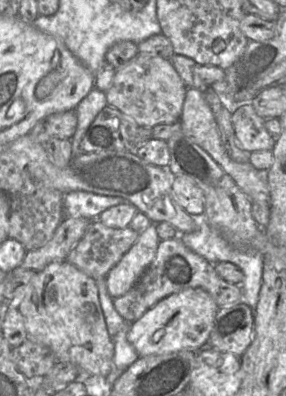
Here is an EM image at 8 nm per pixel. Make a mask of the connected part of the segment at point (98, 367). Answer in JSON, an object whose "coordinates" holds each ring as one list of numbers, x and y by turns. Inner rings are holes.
{"coordinates":[[67,260,53,262,37,272,19,303,28,338,50,348,58,362,70,362,83,374,106,377,114,368,114,342,109,335,99,301,96,280]]}

